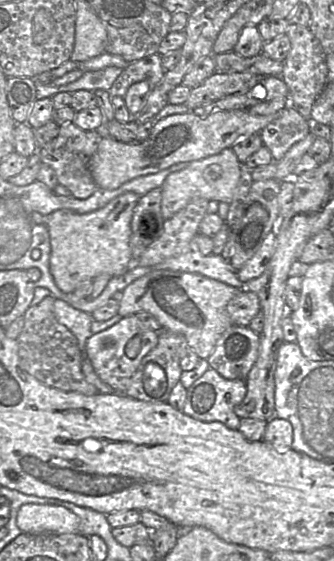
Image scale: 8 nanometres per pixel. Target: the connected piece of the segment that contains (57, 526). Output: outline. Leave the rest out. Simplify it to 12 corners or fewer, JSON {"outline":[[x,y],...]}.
{"outline":[[30,503],[16,524],[26,534],[75,534],[80,518],[63,506]]}

